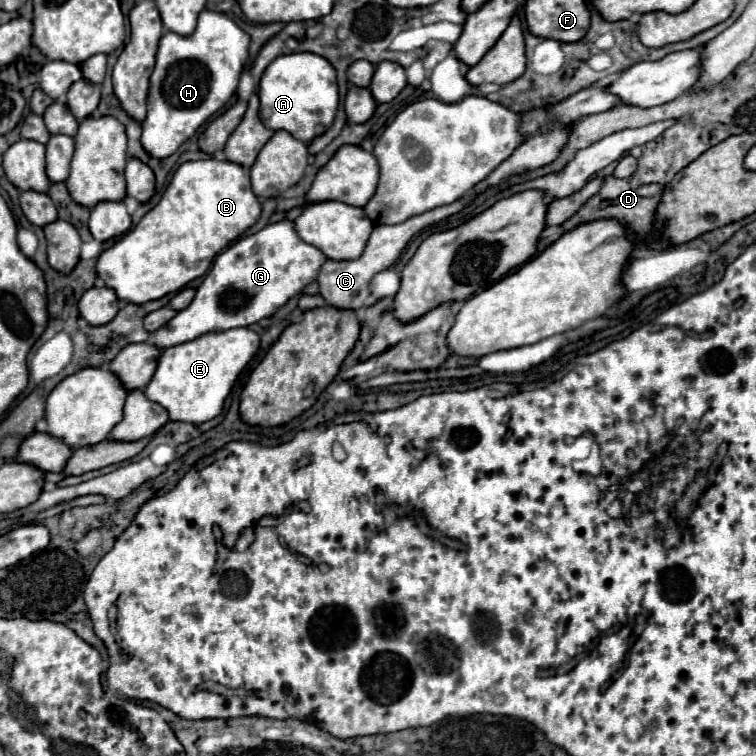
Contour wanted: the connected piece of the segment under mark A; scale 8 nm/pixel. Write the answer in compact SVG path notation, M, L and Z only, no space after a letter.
M290 53L276 57L260 79L260 119L268 129L284 129L292 137L310 143L328 131L336 119L338 85L332 63L316 53Z

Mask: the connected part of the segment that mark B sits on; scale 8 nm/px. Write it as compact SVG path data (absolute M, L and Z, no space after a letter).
M218 159L186 161L174 173L160 203L140 219L134 231L98 257L98 277L116 291L118 299L136 305L176 293L202 277L214 257L250 229L260 213L262 205L252 193L244 167Z

